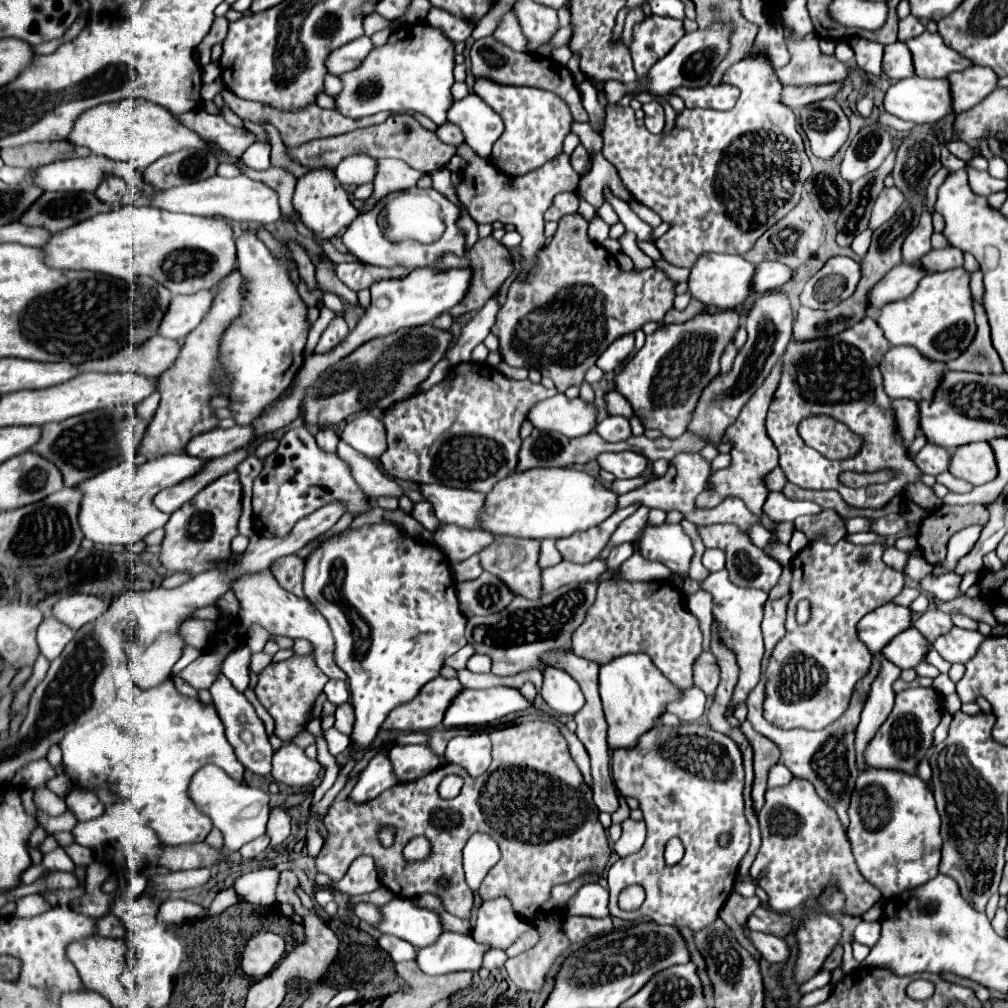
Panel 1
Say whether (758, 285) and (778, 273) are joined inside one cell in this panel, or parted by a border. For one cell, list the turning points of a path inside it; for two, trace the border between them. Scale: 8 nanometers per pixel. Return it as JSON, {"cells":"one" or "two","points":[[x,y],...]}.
{"cells":"one","points":[[769,281]]}

